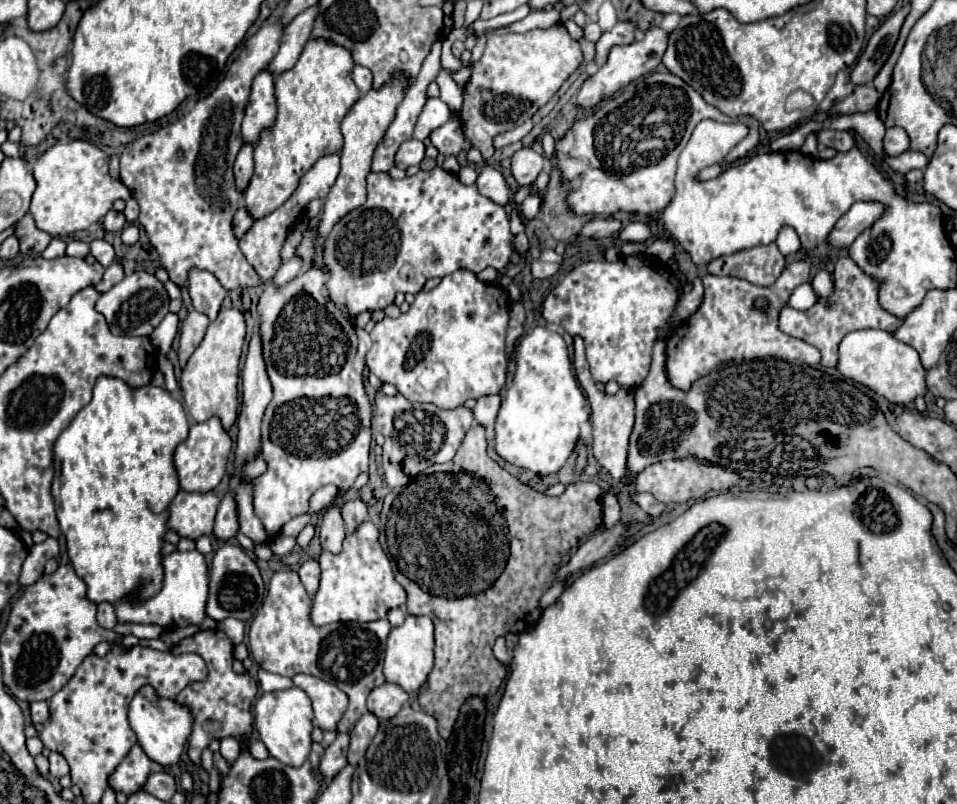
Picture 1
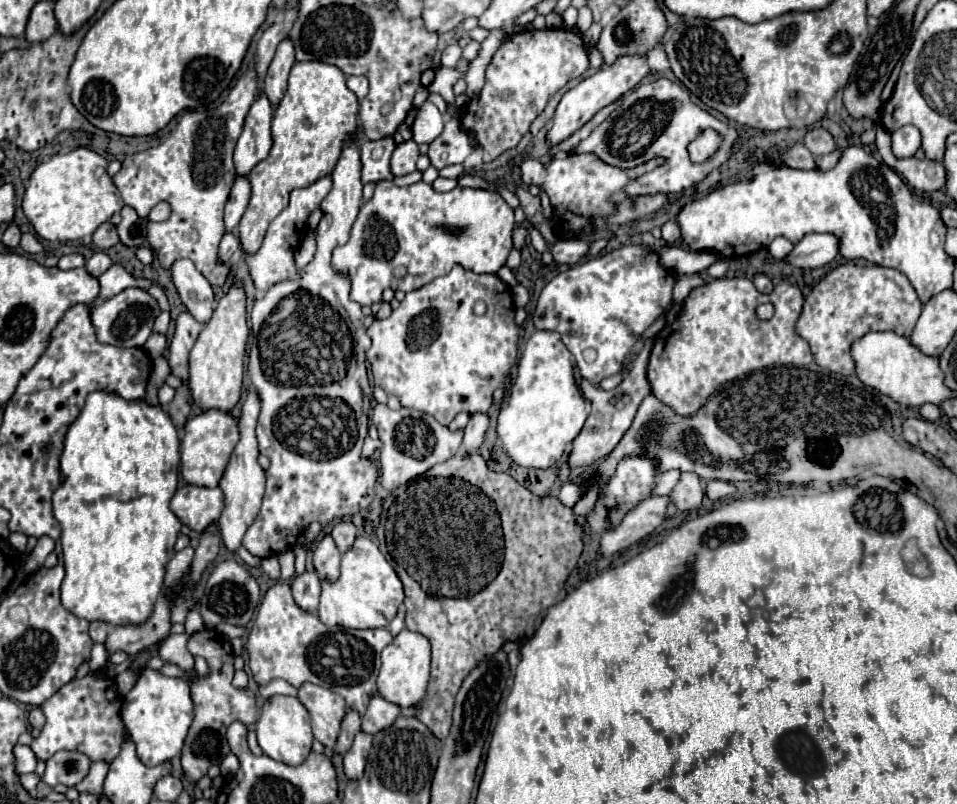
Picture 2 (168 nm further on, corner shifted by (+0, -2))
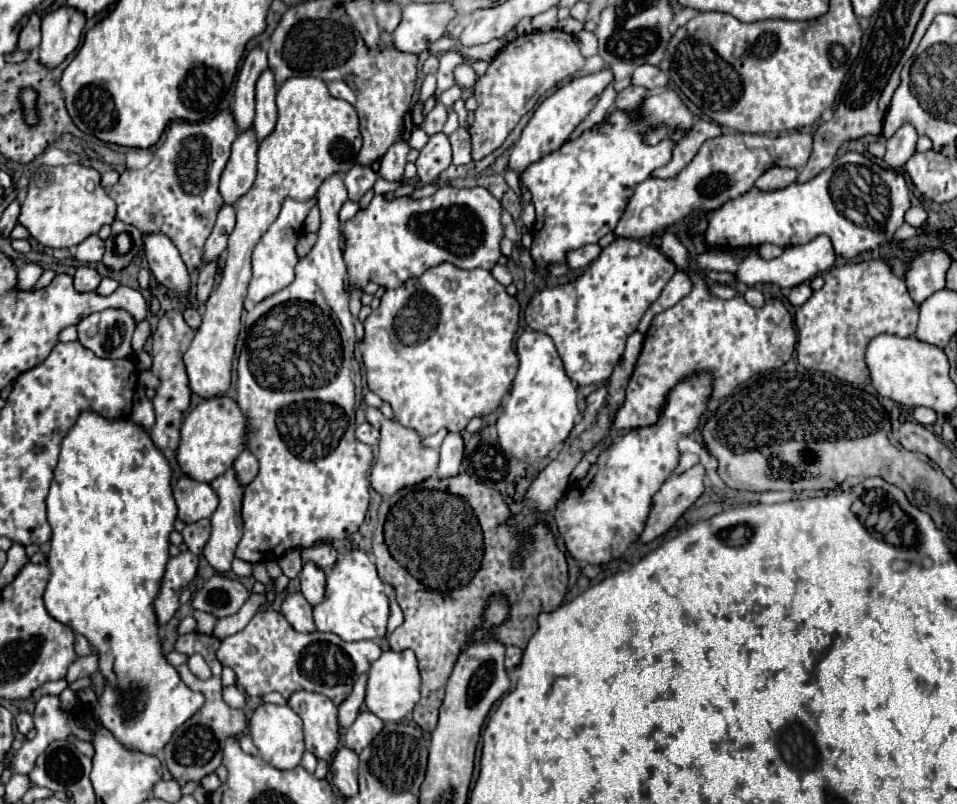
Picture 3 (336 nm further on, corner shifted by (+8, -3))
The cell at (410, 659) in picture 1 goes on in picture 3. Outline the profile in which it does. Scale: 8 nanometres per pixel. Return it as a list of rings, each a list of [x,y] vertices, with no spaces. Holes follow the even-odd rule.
[[[384,650],[382,656],[372,662],[368,670],[368,684],[366,684],[366,706],[370,712],[374,712],[384,722],[400,722],[406,714],[412,712],[412,708],[420,700],[420,672],[418,672],[418,660],[416,654],[408,650]]]

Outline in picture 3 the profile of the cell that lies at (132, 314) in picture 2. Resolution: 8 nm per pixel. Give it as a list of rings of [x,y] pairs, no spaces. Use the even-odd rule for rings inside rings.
[[[108,308],[78,322],[78,340],[100,358],[128,358],[134,354],[130,346],[134,328],[136,320],[128,310]]]

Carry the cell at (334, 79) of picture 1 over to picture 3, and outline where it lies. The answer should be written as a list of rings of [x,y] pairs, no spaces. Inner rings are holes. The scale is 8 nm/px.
[[[292,76],[288,78],[276,94],[276,104],[278,104],[278,122],[272,134],[268,134],[260,142],[258,150],[258,176],[252,184],[252,188],[236,202],[236,228],[228,238],[228,260],[222,272],[222,282],[218,288],[210,294],[206,302],[206,312],[202,316],[202,324],[196,330],[196,336],[190,344],[190,348],[184,354],[184,366],[188,372],[190,380],[190,390],[202,398],[216,398],[224,396],[226,390],[230,388],[230,372],[232,372],[232,358],[234,358],[234,346],[236,338],[240,332],[240,316],[244,308],[244,298],[246,298],[246,286],[250,282],[250,256],[254,246],[258,244],[260,236],[268,230],[268,226],[276,220],[276,214],[280,212],[282,200],[286,196],[294,200],[308,200],[316,196],[320,184],[332,176],[332,174],[346,174],[352,168],[352,162],[356,162],[360,146],[362,146],[362,136],[358,132],[358,116],[356,110],[350,102],[334,98],[328,92],[328,86],[322,78],[312,78],[312,76]]]

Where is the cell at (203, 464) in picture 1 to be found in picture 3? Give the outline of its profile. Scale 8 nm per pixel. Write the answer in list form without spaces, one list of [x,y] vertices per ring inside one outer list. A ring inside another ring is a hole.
[[[218,396],[204,400],[186,416],[180,428],[180,446],[176,452],[180,470],[192,480],[212,482],[214,478],[224,474],[224,470],[228,470],[238,458],[238,454],[246,448],[244,430],[246,418],[232,398]]]

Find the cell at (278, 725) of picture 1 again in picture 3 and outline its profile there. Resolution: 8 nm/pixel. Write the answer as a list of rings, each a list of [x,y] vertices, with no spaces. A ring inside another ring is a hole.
[[[260,704],[250,722],[250,738],[256,744],[256,748],[260,750],[260,756],[272,764],[278,770],[292,770],[300,764],[302,754],[305,752],[304,736],[302,736],[302,720],[300,716],[286,704],[286,706],[278,706],[278,704]]]

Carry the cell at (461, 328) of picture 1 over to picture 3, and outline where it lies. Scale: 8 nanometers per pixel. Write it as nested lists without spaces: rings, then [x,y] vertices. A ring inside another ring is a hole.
[[[440,264],[404,286],[386,290],[382,304],[364,320],[364,340],[358,344],[366,366],[368,388],[388,402],[394,418],[418,430],[422,436],[436,434],[440,428],[462,432],[474,416],[496,410],[508,396],[518,358],[512,348],[518,330],[518,302],[494,280],[488,270],[460,270],[454,264]]]

